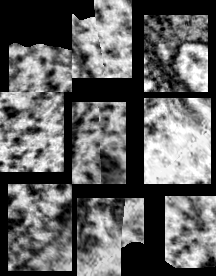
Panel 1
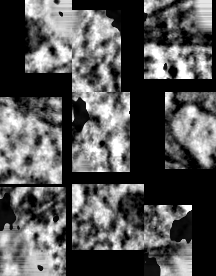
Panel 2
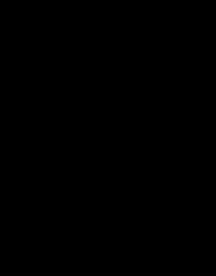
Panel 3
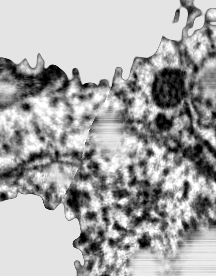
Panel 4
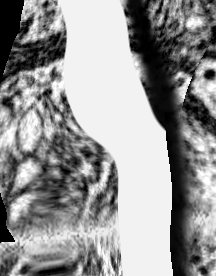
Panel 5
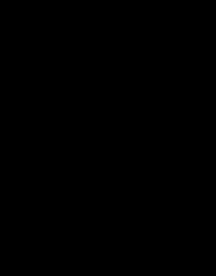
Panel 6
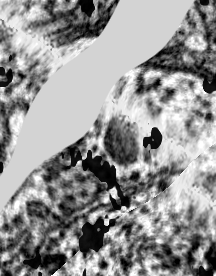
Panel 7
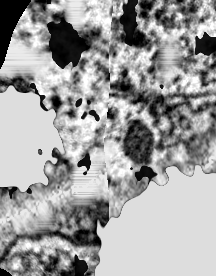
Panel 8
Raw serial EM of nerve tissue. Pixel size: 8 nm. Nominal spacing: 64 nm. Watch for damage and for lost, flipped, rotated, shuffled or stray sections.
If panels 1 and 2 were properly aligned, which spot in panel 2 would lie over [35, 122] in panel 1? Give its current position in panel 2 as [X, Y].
[117, 123]

